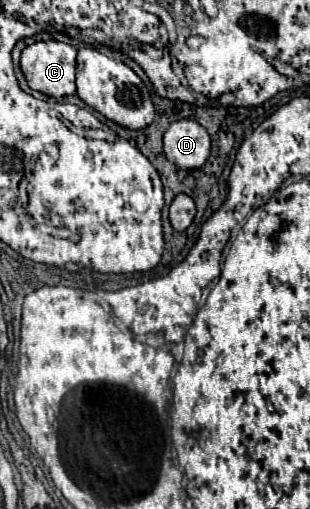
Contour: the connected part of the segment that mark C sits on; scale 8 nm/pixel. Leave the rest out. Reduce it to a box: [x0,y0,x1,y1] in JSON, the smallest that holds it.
[21,40,77,98]

